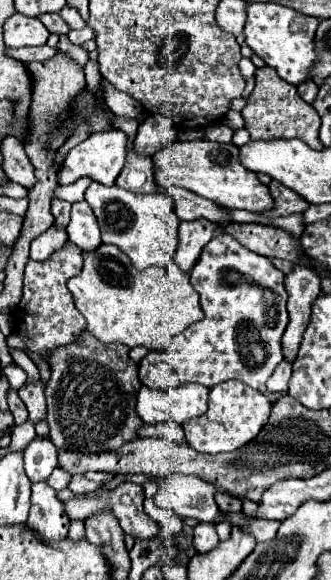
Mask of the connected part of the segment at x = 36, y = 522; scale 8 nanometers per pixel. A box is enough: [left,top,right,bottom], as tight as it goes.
[27,480,69,540]

